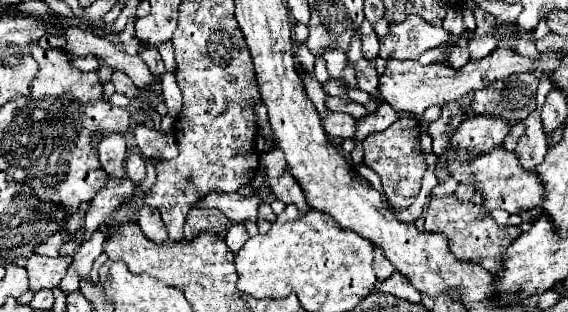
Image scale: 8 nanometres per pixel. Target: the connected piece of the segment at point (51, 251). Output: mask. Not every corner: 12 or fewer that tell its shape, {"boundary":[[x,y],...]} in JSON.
{"boundary":[[54,233],[34,249],[36,255],[56,257],[66,235]]}

